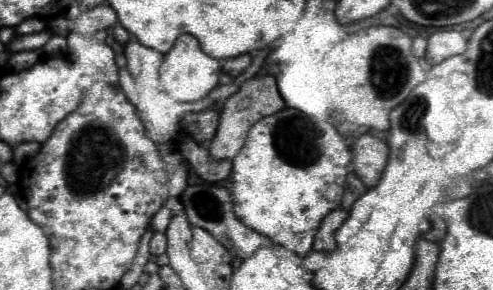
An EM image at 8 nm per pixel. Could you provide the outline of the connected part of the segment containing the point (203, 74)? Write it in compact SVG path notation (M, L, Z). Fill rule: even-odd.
M182 35L182 37L176 39L174 47L164 55L164 63L162 63L162 69L160 69L160 81L162 81L164 89L166 89L166 93L174 101L198 101L198 99L206 97L218 85L220 73L222 73L220 61L206 55L200 49L200 43L198 43L198 39L194 35ZM198 53L200 53L200 65L196 67Z

